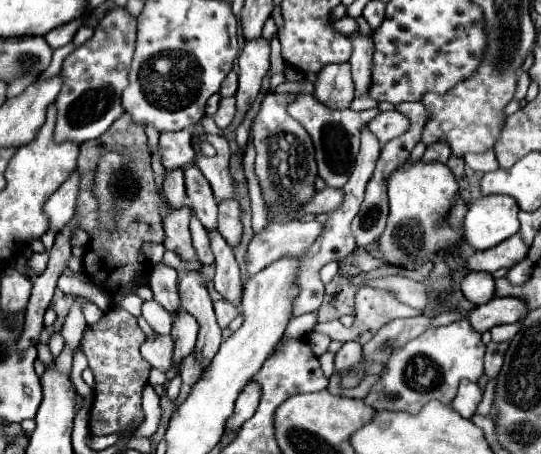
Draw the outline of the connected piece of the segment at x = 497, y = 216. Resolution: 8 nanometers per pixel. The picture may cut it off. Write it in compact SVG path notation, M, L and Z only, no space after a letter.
M483 195L469 205L465 215L465 239L481 251L499 245L519 231L519 205L507 195Z

